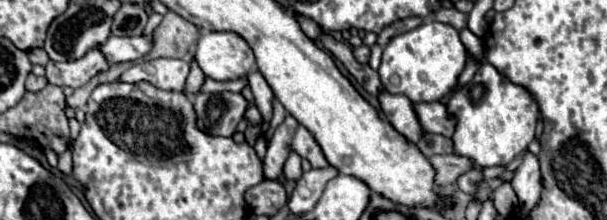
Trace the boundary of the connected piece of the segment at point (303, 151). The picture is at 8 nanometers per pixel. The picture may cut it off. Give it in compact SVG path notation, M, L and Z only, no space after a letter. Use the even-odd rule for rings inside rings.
M302 125L296 129L290 147L292 147L292 151L296 151L300 157L308 159L314 169L322 169L322 167L328 167L328 165L330 165L330 163L326 161L324 153L322 153L318 141L314 139L314 135L312 135L306 127L302 127Z

